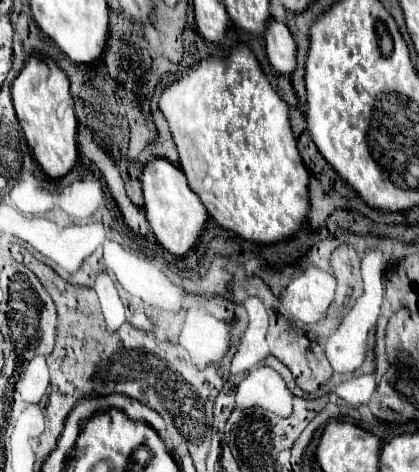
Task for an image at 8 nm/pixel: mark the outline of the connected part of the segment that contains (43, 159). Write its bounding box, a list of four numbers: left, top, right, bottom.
[11,55,79,179]

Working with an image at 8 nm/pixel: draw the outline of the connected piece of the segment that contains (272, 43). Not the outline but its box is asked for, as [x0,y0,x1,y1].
[265,19,295,75]

